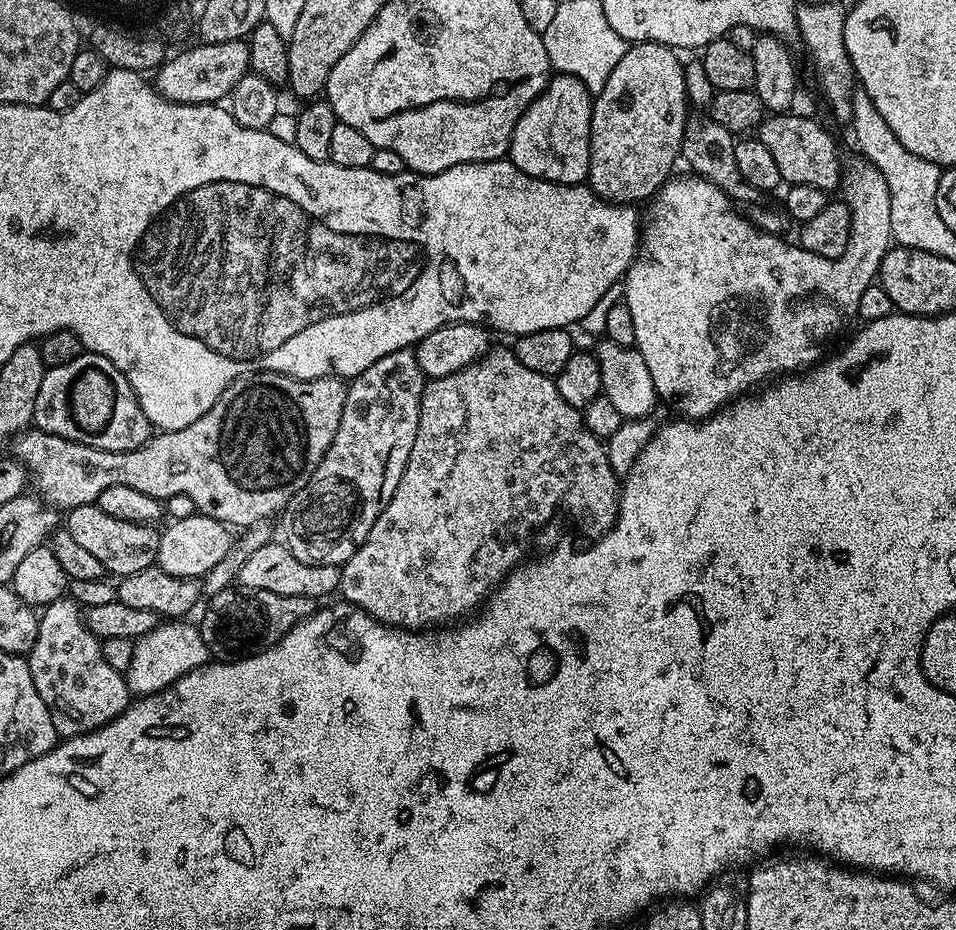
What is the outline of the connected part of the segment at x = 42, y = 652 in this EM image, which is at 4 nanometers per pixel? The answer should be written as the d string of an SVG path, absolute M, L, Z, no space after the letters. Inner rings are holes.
M61 598L43 609L39 618L38 642L26 659L30 678L50 710L57 737L81 736L122 715L130 703L125 673L106 662L102 640L87 628L80 605L71 598Z

